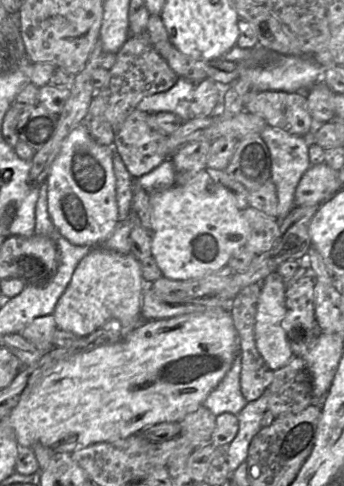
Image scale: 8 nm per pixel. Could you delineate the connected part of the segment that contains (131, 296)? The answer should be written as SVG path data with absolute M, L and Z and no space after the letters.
M102 246L93 247L77 264L68 286L56 303L52 316L57 328L81 338L104 327L111 320L117 320L121 325L121 336L126 336L139 326L141 296L146 282L149 281L142 278L139 260L132 253L120 254Z

